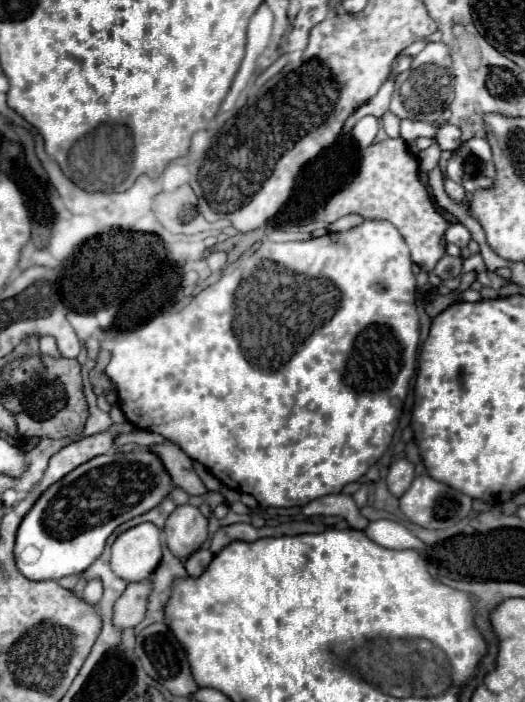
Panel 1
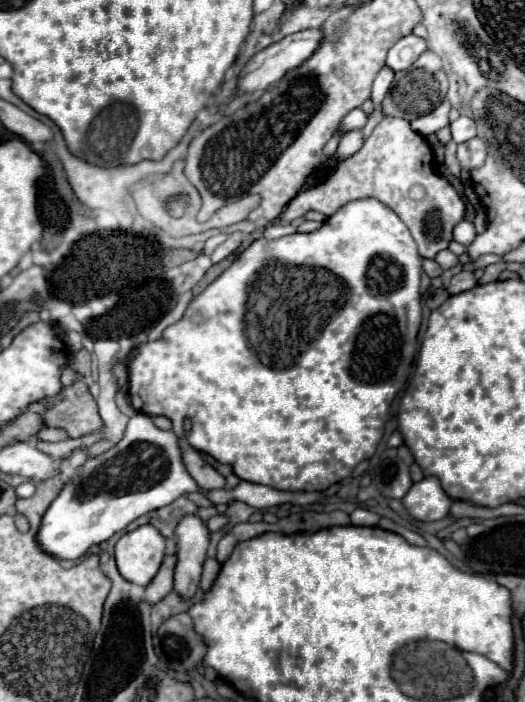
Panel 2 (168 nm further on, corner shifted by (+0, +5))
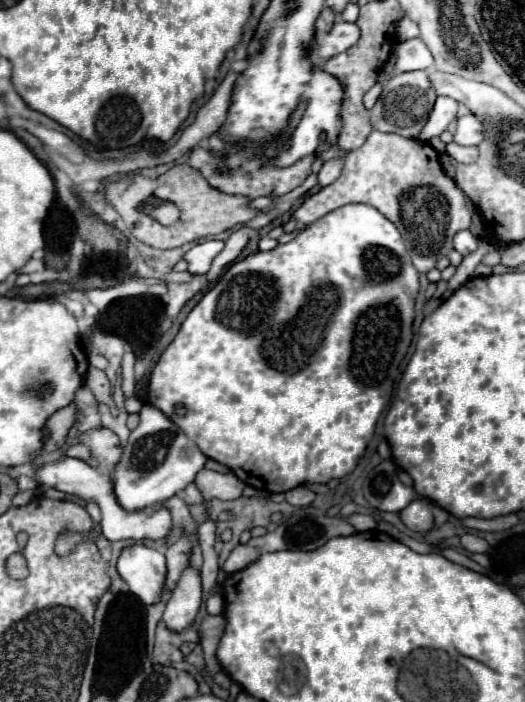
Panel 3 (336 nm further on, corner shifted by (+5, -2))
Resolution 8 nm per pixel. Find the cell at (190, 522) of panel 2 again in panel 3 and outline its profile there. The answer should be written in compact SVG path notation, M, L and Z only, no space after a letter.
M188 567L182 573L176 589L172 591L170 601L166 603L162 621L170 631L182 633L194 623L200 605L202 605L200 573L194 567Z

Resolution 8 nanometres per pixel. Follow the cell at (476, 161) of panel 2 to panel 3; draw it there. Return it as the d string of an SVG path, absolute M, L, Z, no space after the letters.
M450 143L446 153L454 157L458 163L474 163L478 159L478 149L476 147L462 147L458 143Z

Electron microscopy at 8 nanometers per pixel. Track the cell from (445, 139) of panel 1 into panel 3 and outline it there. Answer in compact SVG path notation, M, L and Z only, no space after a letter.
M472 113L460 117L456 121L454 141L458 145L480 145L484 141L484 125L482 125L482 121Z

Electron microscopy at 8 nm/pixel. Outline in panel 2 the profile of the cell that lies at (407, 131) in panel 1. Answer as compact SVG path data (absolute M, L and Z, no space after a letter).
M445 100L433 112L429 112L429 114L419 116L417 120L413 120L411 122L411 128L417 134L421 134L421 136L435 134L437 130L441 130L441 128L445 128L449 124L449 110L451 110L451 104Z

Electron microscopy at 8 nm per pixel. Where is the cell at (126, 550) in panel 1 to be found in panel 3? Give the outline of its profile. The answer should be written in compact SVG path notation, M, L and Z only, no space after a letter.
M136 543L122 551L118 573L144 605L154 605L164 591L166 557L158 549Z

